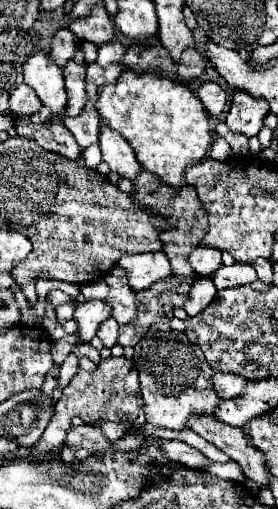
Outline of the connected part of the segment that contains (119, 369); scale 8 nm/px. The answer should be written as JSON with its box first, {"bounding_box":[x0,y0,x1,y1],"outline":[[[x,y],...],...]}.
{"bounding_box":[31,356,149,456],"outline":[[[109,356],[109,358],[103,358],[99,362],[99,366],[91,372],[79,370],[73,376],[73,380],[69,382],[69,386],[63,390],[61,400],[55,404],[55,416],[49,422],[49,426],[45,428],[45,432],[31,456],[39,456],[39,452],[59,451],[66,438],[67,430],[71,426],[71,418],[75,414],[81,416],[83,422],[101,422],[101,420],[129,422],[129,424],[135,424],[135,428],[127,430],[125,434],[149,438],[141,432],[141,426],[145,424],[145,414],[143,414],[143,402],[141,402],[141,392],[139,392],[137,368],[135,368],[133,360],[129,360],[125,356],[121,356],[121,358]]]}

